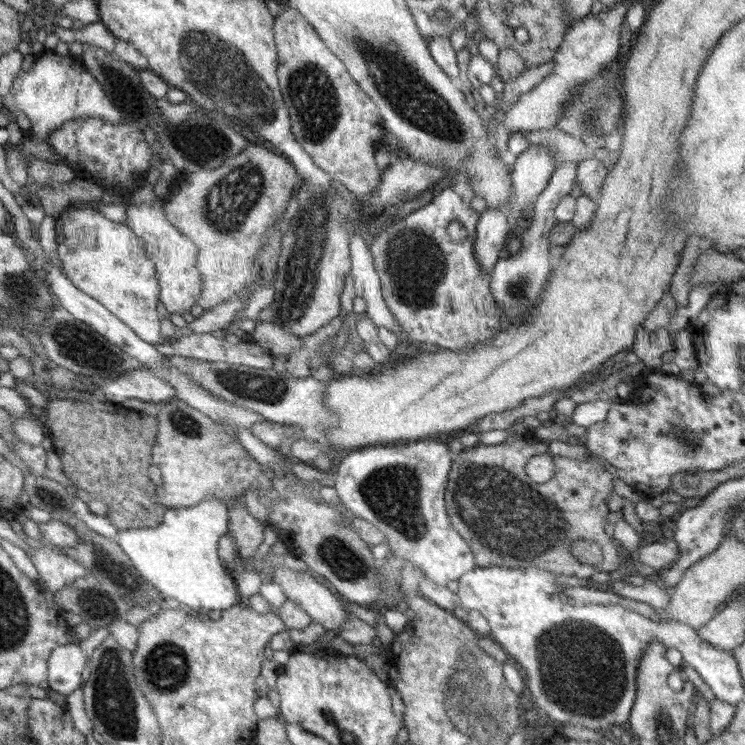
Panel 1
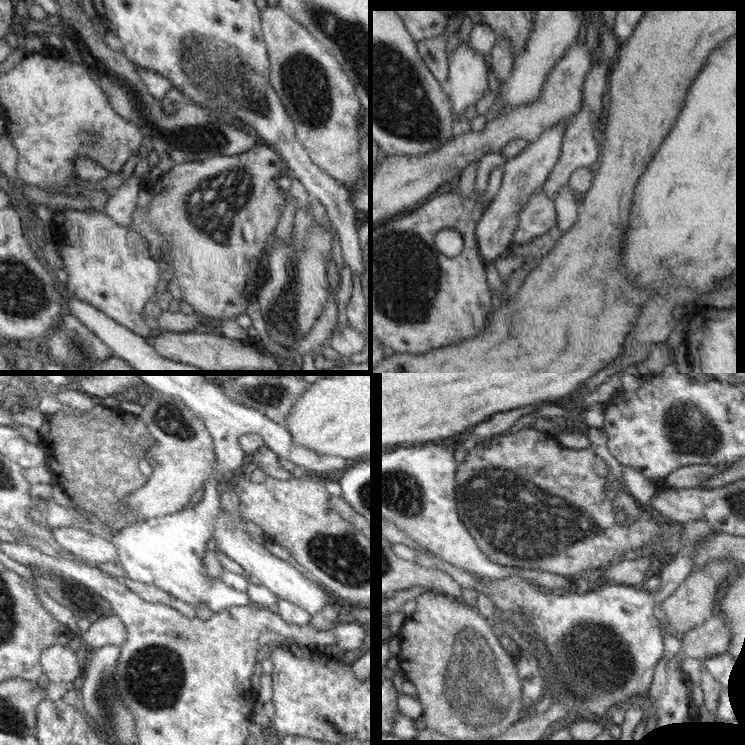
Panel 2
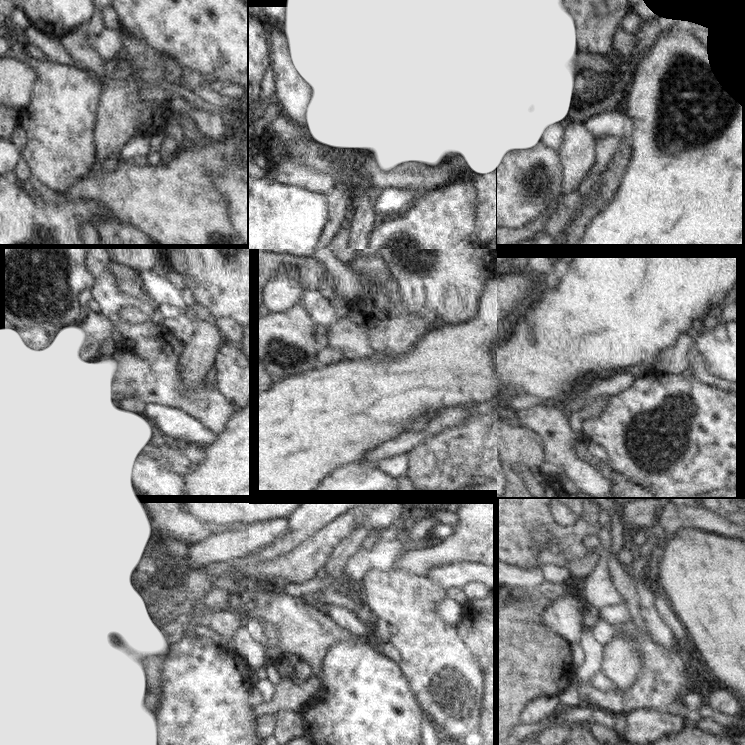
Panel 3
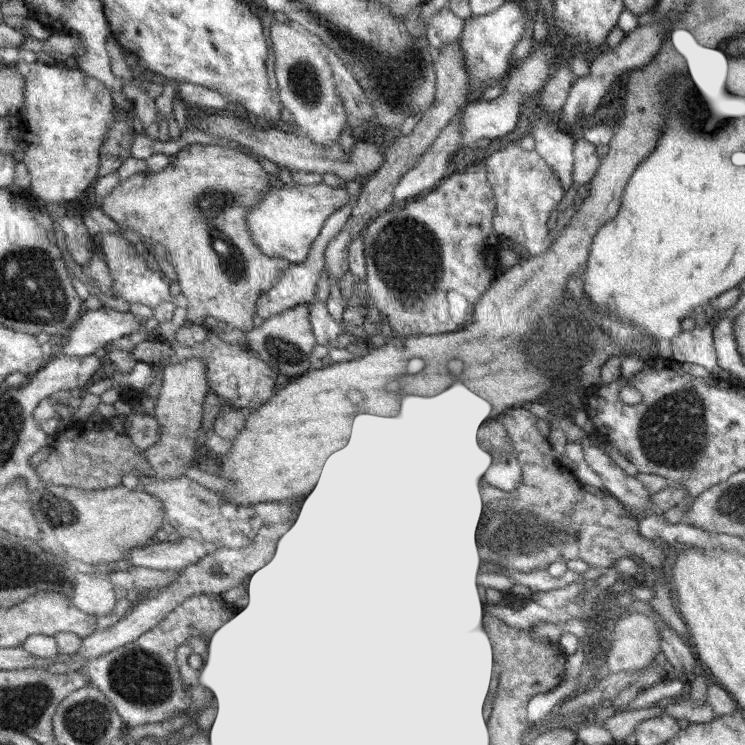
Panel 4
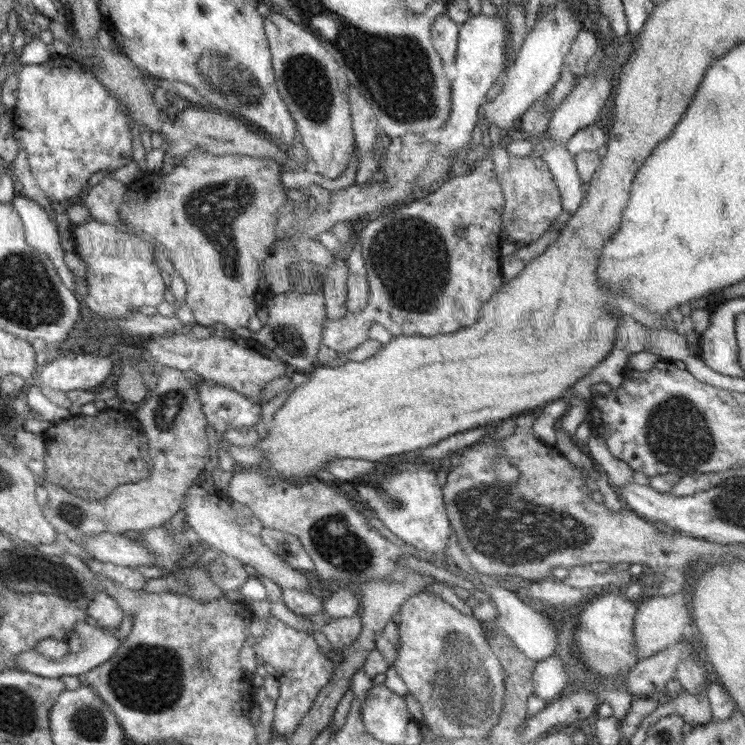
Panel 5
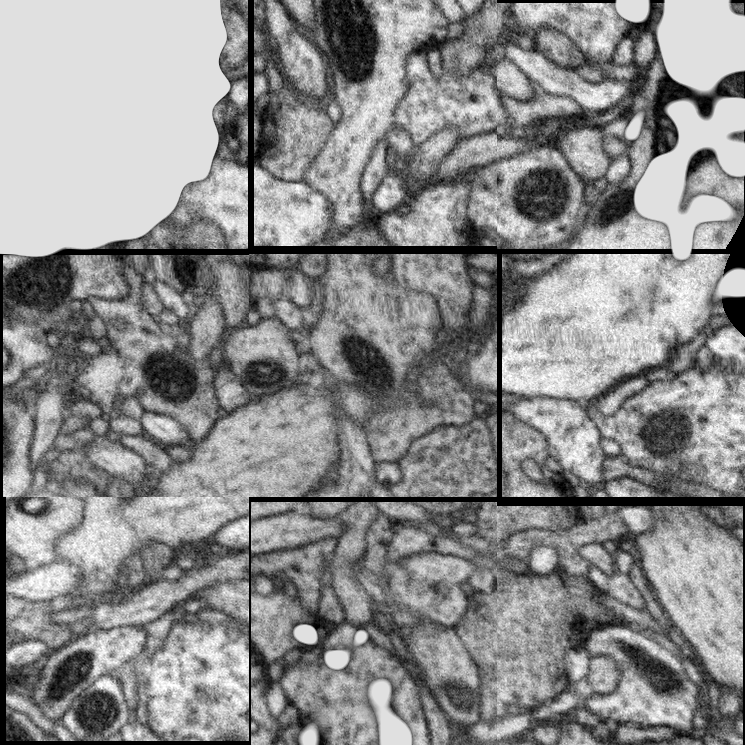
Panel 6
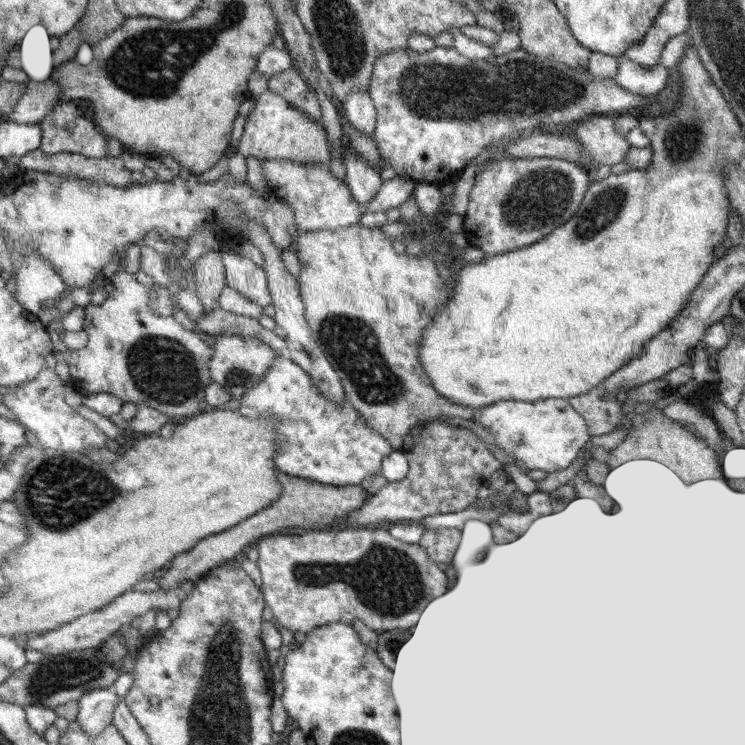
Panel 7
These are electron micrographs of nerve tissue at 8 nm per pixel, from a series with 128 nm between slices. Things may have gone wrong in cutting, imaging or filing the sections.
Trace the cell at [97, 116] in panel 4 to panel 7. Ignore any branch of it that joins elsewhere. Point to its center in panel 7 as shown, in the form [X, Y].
[66, 131]

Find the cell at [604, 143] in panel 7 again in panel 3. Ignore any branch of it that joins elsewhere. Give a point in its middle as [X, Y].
[578, 152]

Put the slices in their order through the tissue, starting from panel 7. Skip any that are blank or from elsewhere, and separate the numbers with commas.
7, 6, 3, 4, 5, 2, 1

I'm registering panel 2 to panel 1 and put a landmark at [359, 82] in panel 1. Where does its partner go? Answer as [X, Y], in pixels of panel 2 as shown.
[354, 79]

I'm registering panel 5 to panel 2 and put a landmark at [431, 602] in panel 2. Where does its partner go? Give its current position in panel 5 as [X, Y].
[422, 607]

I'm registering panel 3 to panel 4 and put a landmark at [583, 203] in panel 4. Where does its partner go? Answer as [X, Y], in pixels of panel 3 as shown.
[579, 198]

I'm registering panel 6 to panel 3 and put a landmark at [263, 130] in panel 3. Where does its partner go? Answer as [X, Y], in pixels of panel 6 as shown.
[269, 121]

